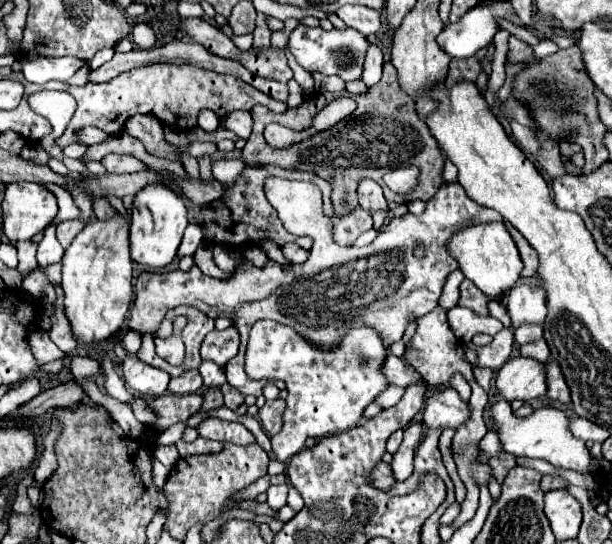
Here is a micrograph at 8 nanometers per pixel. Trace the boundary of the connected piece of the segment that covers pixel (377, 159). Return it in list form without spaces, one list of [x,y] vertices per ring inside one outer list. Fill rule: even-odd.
[[[385,63],[383,69],[383,77],[377,85],[369,87],[367,93],[363,95],[347,95],[351,99],[357,101],[357,109],[343,121],[339,121],[337,125],[333,125],[327,131],[315,133],[313,137],[295,143],[291,147],[285,149],[273,149],[271,145],[267,145],[265,137],[263,137],[263,129],[267,123],[275,121],[297,121],[297,115],[315,115],[321,107],[325,107],[331,99],[335,99],[337,93],[317,93],[313,97],[307,97],[299,107],[289,107],[285,113],[271,113],[267,107],[263,105],[255,105],[251,109],[253,115],[253,133],[247,139],[247,145],[241,149],[241,157],[249,167],[255,165],[279,165],[283,169],[295,169],[295,171],[303,171],[305,167],[313,167],[313,173],[323,177],[325,181],[329,181],[333,185],[333,203],[335,203],[335,215],[341,217],[345,213],[345,209],[357,209],[357,185],[361,179],[373,179],[377,181],[383,191],[389,191],[389,201],[395,203],[409,203],[413,199],[421,199],[421,201],[429,201],[437,189],[443,185],[441,179],[441,171],[443,171],[443,163],[445,163],[445,155],[441,153],[439,145],[435,143],[435,137],[429,133],[429,127],[419,121],[419,117],[415,117],[415,109],[413,109],[413,99],[399,89],[397,83],[397,71],[391,63]],[[397,167],[419,167],[419,179],[417,179],[417,187],[405,195],[399,195],[395,191],[391,191],[385,183],[383,183],[383,175],[387,171],[393,171]],[[347,193],[347,205],[343,205],[341,195]]]

